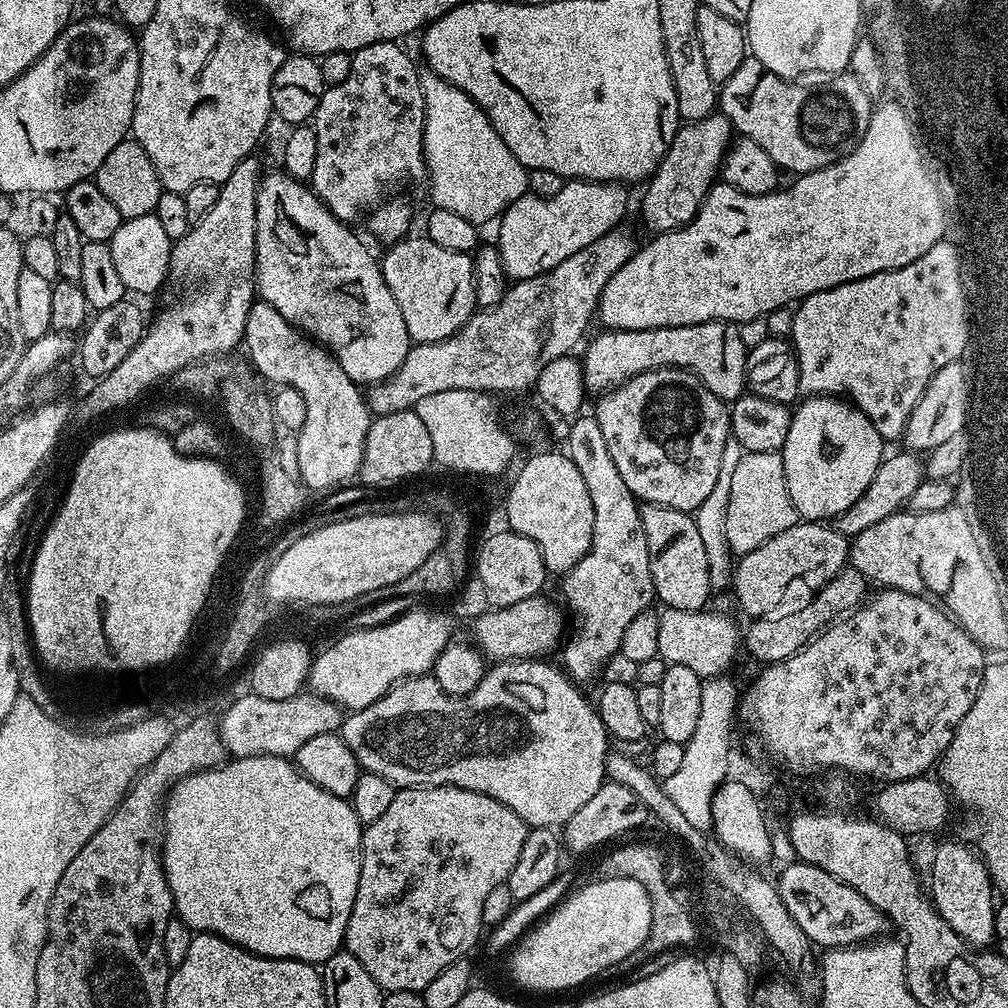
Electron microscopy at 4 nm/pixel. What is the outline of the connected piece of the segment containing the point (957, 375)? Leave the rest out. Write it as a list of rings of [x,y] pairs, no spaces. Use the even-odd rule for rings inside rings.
[[[963,359],[942,366],[942,370],[934,374],[930,386],[926,386],[918,406],[906,422],[902,437],[903,447],[917,454],[927,454],[934,450],[934,446],[948,441],[953,434],[965,431],[968,423],[969,391],[970,368]]]

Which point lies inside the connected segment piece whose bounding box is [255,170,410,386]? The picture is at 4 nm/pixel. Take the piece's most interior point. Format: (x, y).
(309, 266)

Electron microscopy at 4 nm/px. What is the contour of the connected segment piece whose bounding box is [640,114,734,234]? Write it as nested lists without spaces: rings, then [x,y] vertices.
[[[723,114],[693,120],[676,131],[674,142],[647,181],[648,189],[640,200],[640,216],[652,234],[672,233],[675,228],[682,228],[696,219],[696,211],[703,206],[712,185],[721,175],[724,157],[733,139],[733,126]]]

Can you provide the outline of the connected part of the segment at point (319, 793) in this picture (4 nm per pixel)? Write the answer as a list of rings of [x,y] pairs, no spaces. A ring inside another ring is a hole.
[[[241,756],[229,759],[218,768],[206,768],[191,772],[179,780],[164,797],[162,805],[162,847],[160,861],[164,863],[166,882],[170,886],[172,907],[175,915],[193,933],[212,932],[253,952],[256,956],[265,956],[271,960],[297,960],[313,966],[323,965],[335,952],[341,951],[344,943],[346,922],[350,922],[350,910],[358,894],[360,877],[360,847],[364,837],[364,828],[360,819],[354,814],[348,800],[338,798],[322,786],[310,782],[296,767],[291,759],[283,756]]]

